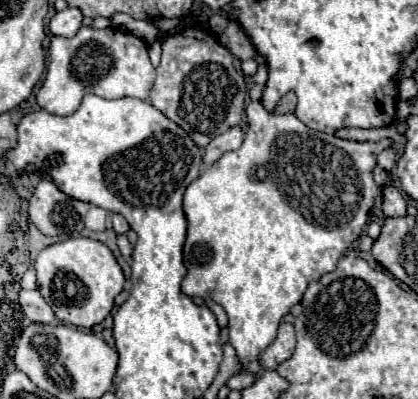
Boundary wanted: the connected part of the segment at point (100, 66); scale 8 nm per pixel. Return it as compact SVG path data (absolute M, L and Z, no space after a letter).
M82 26L76 36L60 38L54 36L48 48L48 72L42 82L36 102L40 108L68 116L78 110L86 94L96 94L102 98L140 98L148 100L148 94L154 86L156 68L148 58L146 44L130 32L104 28L94 30Z

